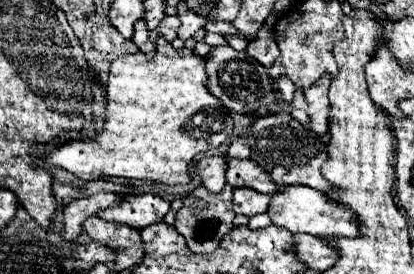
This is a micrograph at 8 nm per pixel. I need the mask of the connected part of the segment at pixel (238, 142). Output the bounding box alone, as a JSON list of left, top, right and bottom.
[227,139,251,159]

